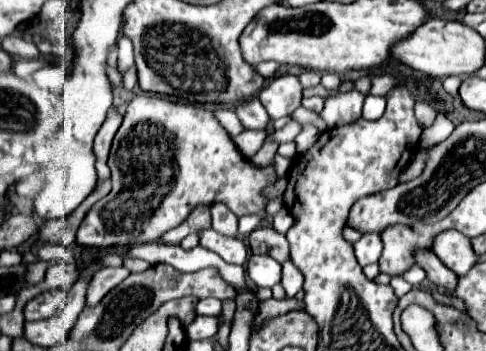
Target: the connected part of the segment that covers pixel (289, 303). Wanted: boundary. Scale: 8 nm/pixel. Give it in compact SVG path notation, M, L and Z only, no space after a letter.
M284 298L284 300L264 300L258 306L258 314L256 314L256 322L262 322L264 318L274 318L278 314L286 314L290 310L304 310L304 302L296 300L296 298Z

